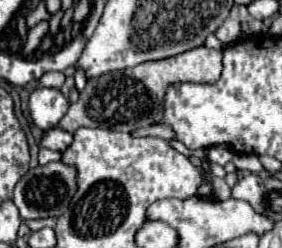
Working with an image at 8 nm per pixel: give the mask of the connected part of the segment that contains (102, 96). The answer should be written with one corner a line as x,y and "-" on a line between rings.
198,46
194,50
164,58
158,62
142,62
134,68
110,72
110,76
90,78
86,88
80,92
80,100
70,104
66,116
58,122
58,128
74,134
78,128
110,128
118,132
132,132
158,124
162,118
162,100
166,86
174,82
216,82
222,72
222,52

